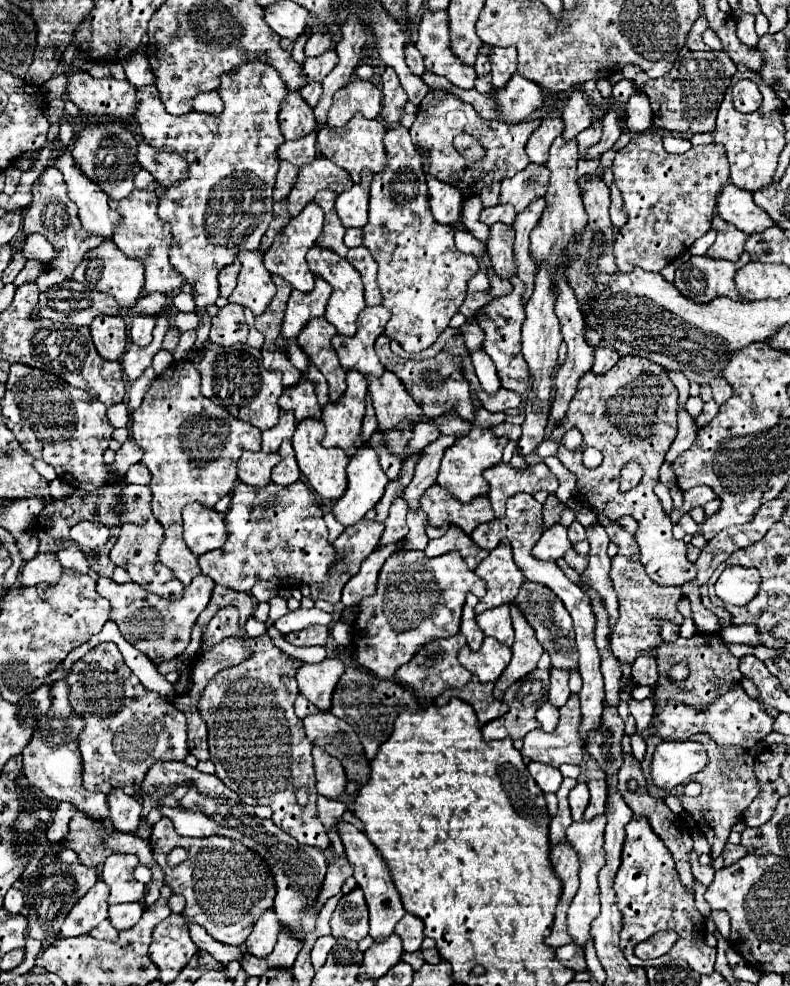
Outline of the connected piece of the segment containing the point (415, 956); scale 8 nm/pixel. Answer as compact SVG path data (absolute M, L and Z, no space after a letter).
M417 950L417 952L403 952L403 954L401 954L401 960L407 962L407 964L411 964L413 970L419 970L419 968L423 966L423 962L425 962L421 950Z

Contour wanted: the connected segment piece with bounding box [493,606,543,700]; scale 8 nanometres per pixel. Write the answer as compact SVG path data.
M511 606L511 618L513 618L513 628L515 628L515 644L513 644L513 658L507 666L507 670L499 676L499 680L495 682L495 690L493 690L493 696L497 700L503 698L505 690L521 680L525 674L529 674L531 670L535 670L543 650L541 650L541 644L537 642L535 634L533 634L533 628L525 622L525 618L521 618L521 612Z

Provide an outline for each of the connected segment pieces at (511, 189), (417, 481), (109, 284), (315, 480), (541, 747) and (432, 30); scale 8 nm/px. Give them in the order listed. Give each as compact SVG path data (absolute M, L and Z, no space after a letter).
M529 164L525 170L517 172L513 178L501 182L501 204L513 204L515 212L523 212L533 198L545 196L549 182L549 172L541 164Z
M441 436L423 450L423 456L415 466L415 476L403 494L409 510L417 510L419 508L419 496L425 492L425 488L435 484L439 462L443 458L443 450L449 448L455 440L457 440L455 436Z
M109 240L85 254L81 266L77 266L77 270L73 272L73 278L97 292L113 296L121 308L131 308L135 306L143 288L143 266L139 262L133 262L131 258L125 258L125 254L121 254L115 242Z
M305 418L303 422L299 422L299 426L293 434L293 448L297 454L297 464L303 472L303 476L307 478L309 486L323 498L337 500L345 492L345 466L347 466L349 458L341 448L323 448L321 446L323 436L325 436L325 430L321 426L321 420Z
M571 694L567 704L561 708L559 724L553 732L543 732L541 728L529 732L523 738L523 756L535 762L543 762L559 768L561 764L579 764L583 760L585 742L579 734L581 710L577 694Z
M425 12L419 24L417 50L425 60L425 68L437 76L445 76L459 88L473 88L477 76L473 68L461 66L449 50L449 18L447 12Z

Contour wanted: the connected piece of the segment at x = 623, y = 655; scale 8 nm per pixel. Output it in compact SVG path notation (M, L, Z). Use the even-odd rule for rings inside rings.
M603 514L597 516L599 524L605 528L609 534L611 542L619 546L617 556L611 560L611 580L619 598L619 620L617 626L613 628L613 638L611 638L611 650L617 660L621 662L633 662L639 652L649 652L655 654L653 648L661 642L659 636L659 626L653 624L655 618L669 618L673 624L683 624L683 616L677 610L677 602L681 600L681 588L679 586L655 586L655 596L653 596L653 580L647 576L641 560L639 560L639 546L633 534L629 534L619 522L611 522Z

